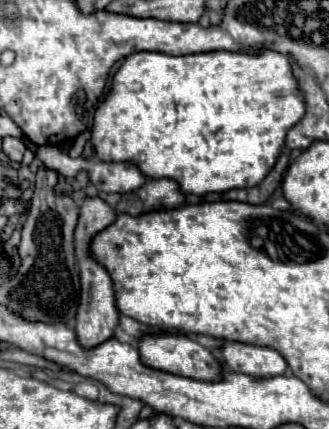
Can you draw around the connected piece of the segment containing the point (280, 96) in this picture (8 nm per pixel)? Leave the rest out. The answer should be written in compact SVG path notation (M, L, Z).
M263 48L255 54L251 52L229 52L229 50L213 50L213 52L199 52L199 54L185 54L185 56L171 56L163 52L135 52L125 58L121 68L113 78L111 92L103 104L97 106L93 116L93 130L91 142L95 146L95 154L103 162L135 162L145 176L149 178L171 178L179 182L183 192L189 194L211 194L211 192L225 192L231 188L251 188L257 186L275 166L281 148L285 144L285 136L289 128L293 128L305 116L305 96L299 88L299 82L293 74L291 60L287 54L275 52L271 48Z

